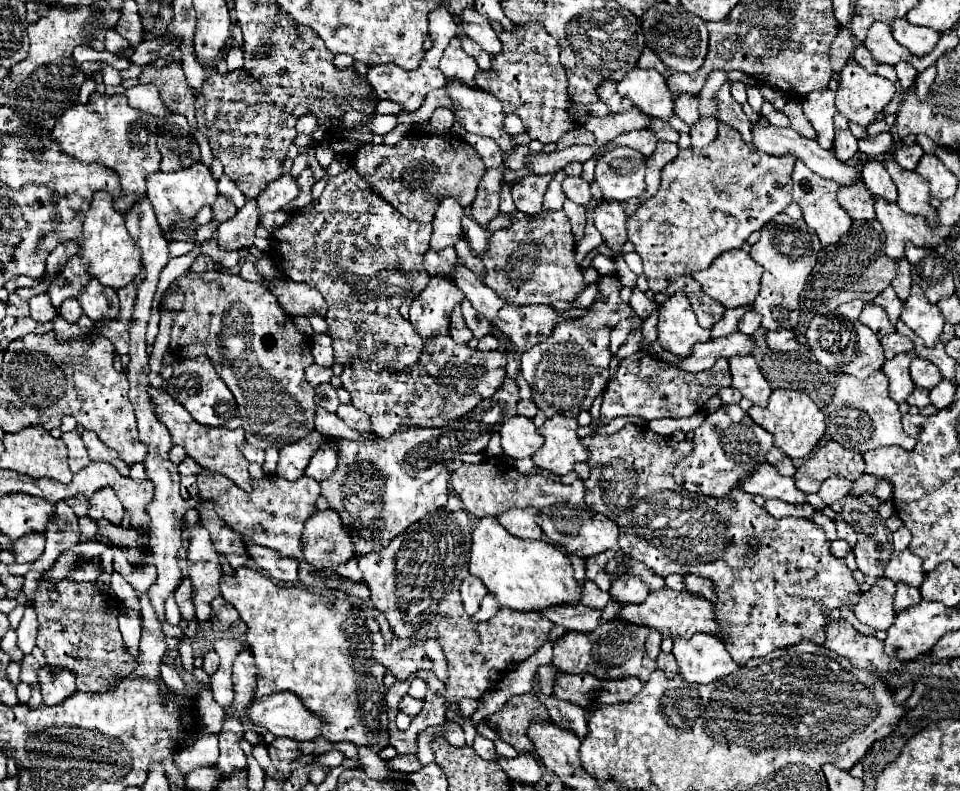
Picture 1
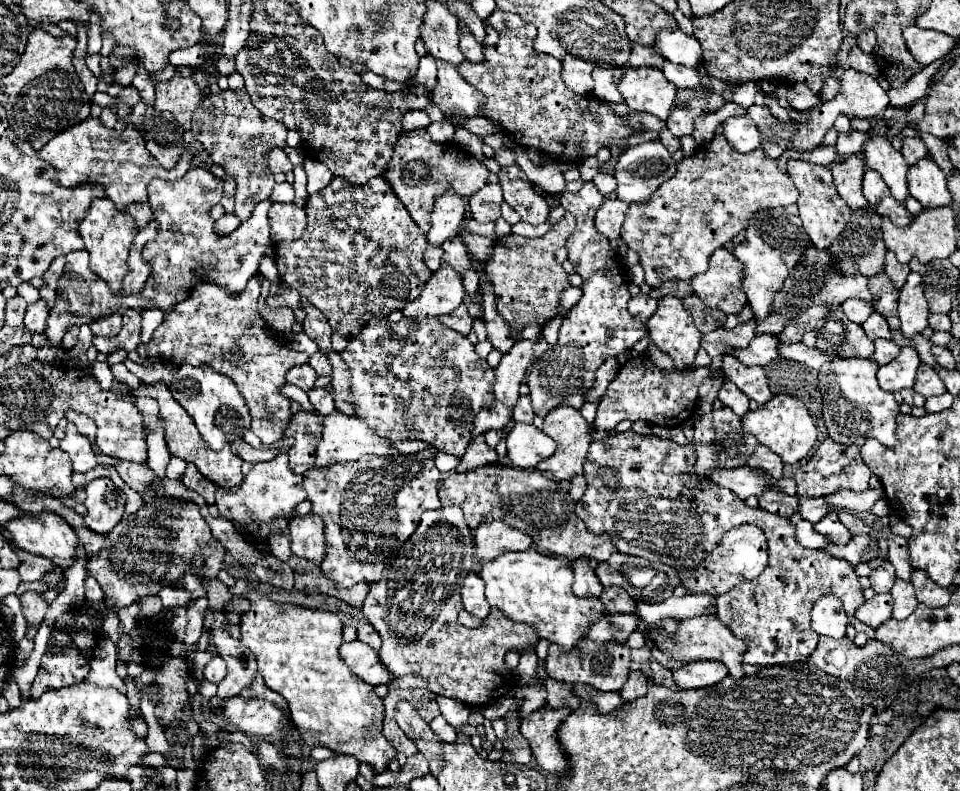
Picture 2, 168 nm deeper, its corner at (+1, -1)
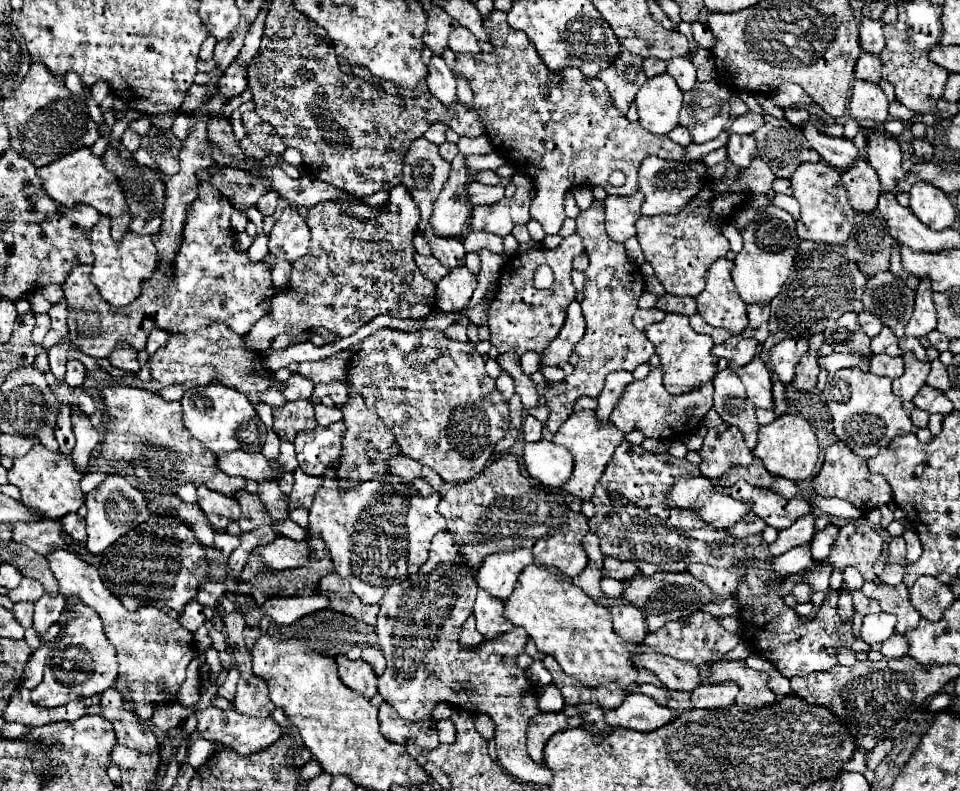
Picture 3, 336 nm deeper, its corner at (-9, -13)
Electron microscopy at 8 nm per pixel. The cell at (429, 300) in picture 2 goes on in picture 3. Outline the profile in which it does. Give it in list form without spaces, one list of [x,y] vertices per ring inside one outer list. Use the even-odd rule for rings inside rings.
[[[459,266],[449,270],[447,276],[437,284],[437,308],[441,312],[459,312],[477,288],[477,276]]]

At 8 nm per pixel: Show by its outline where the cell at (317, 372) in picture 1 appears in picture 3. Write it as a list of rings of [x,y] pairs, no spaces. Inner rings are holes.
[[[293,374],[293,376],[285,382],[281,394],[285,396],[285,400],[311,398],[311,394],[313,394],[313,384],[311,384],[311,380],[303,378],[301,374]]]

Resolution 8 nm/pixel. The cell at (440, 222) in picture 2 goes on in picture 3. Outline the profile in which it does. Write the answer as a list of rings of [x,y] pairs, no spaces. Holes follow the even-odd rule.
[[[457,154],[451,162],[451,176],[437,196],[431,212],[431,226],[439,236],[459,236],[471,216],[471,204],[467,200],[467,186],[471,176],[465,168],[465,156]]]

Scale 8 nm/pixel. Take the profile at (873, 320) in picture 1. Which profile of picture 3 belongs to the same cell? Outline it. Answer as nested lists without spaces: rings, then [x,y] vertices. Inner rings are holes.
[[[887,326],[871,340],[871,350],[873,350],[873,354],[889,354],[889,356],[901,356],[903,354],[899,344],[897,344],[897,336]]]

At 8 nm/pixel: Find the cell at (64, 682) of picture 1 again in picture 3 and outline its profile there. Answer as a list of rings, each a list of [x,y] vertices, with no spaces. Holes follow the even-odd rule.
[[[85,604],[65,606],[59,626],[61,638],[47,654],[45,678],[35,690],[31,690],[31,702],[43,708],[65,706],[71,700],[83,700],[87,696],[99,694],[107,688],[113,688],[117,678],[115,650],[103,632],[103,622],[99,616],[95,616],[95,612],[91,612],[91,608],[85,608]]]

